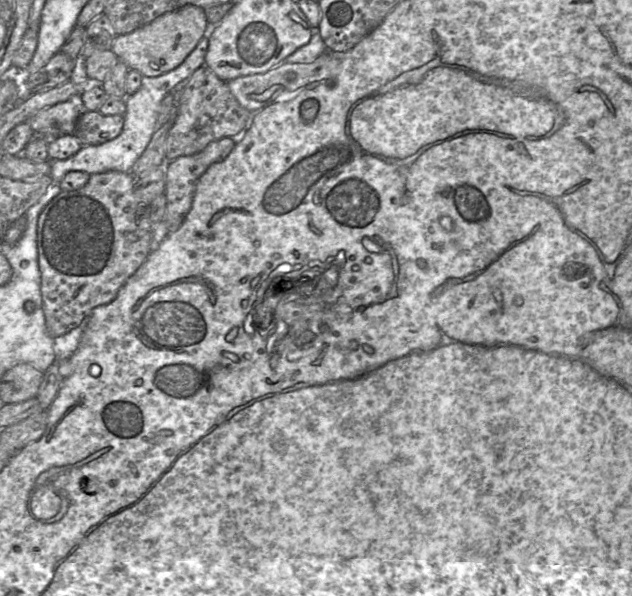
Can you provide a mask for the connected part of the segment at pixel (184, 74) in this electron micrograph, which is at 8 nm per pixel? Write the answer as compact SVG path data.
M202 37L195 49L175 69L157 77L143 76L140 88L125 98L126 112L123 115L124 124L121 133L116 138L99 145L83 145L77 153L67 159L49 159L53 182L59 184L70 171L82 171L89 175L108 171L129 173L158 129L158 115L163 98L181 87L198 68L205 65L208 46L209 38Z

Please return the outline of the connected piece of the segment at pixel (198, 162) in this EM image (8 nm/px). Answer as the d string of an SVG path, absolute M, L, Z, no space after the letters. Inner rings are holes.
M223 137L210 142L202 151L193 155L181 156L165 165L165 195L167 199L164 219L169 233L176 231L189 213L201 175L214 163L223 161L233 150L236 142L231 137Z

